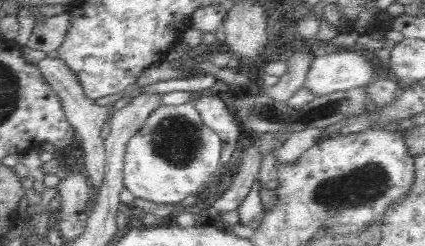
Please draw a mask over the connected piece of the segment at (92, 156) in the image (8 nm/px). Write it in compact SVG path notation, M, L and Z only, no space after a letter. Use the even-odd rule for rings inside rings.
M46 57L36 70L41 74L41 76L48 82L48 85L52 87L52 91L56 93L62 109L64 109L64 115L66 115L66 121L68 124L72 125L75 130L74 139L78 140L79 145L82 147L82 152L85 156L85 167L87 180L90 185L90 202L88 202L88 212L91 212L93 206L97 203L97 198L99 197L99 190L102 186L104 175L105 175L105 148L103 140L101 139L101 130L105 125L105 120L110 116L112 110L118 110L132 98L129 96L123 96L115 102L110 102L109 104L102 106L96 103L95 100L88 98L78 77L74 76L74 73L70 71L68 66L62 62L62 60L57 58Z

